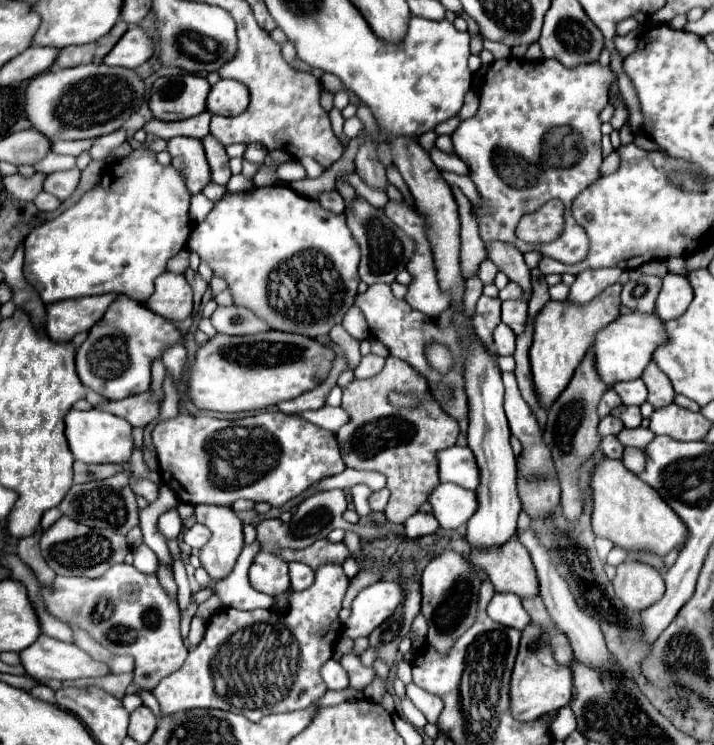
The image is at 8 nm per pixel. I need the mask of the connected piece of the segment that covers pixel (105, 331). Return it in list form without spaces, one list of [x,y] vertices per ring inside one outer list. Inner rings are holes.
[[[121,294],[89,330],[89,338],[77,348],[77,374],[87,388],[107,400],[123,400],[141,394],[149,390],[151,384],[151,360],[161,356],[171,340],[181,342],[181,332],[169,320]]]

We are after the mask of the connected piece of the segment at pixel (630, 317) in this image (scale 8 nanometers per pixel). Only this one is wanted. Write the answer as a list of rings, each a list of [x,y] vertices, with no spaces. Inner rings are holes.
[[[631,312],[631,314],[619,316],[609,326],[601,328],[595,334],[587,352],[593,354],[593,358],[595,358],[595,370],[597,370],[599,378],[611,387],[615,382],[625,382],[625,380],[639,378],[643,368],[653,358],[653,350],[661,342],[665,342],[663,320],[657,318],[657,316],[643,316],[643,314]]]

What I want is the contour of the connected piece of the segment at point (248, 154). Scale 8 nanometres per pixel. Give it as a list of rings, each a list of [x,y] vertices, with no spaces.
[[[251,142],[251,144],[247,144],[247,150],[245,150],[243,158],[245,158],[245,160],[249,160],[251,164],[263,166],[267,153],[267,149],[262,144],[258,142]]]

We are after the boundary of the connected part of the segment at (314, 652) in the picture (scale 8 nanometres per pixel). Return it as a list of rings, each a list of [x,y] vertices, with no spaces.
[[[327,562],[315,570],[315,582],[311,588],[289,594],[289,608],[283,614],[277,614],[275,610],[241,612],[235,608],[223,608],[215,612],[207,622],[207,632],[201,644],[189,652],[185,664],[177,672],[165,676],[153,690],[153,696],[161,704],[161,714],[165,716],[189,708],[219,708],[243,714],[251,722],[259,722],[271,712],[277,714],[309,708],[327,692],[319,670],[327,660],[331,660],[333,646],[341,636],[339,610],[347,584],[349,580],[341,564]]]

